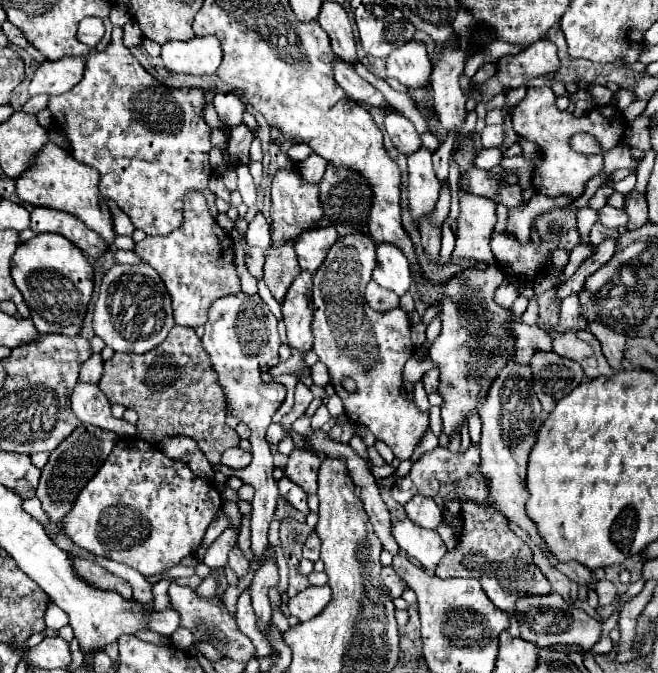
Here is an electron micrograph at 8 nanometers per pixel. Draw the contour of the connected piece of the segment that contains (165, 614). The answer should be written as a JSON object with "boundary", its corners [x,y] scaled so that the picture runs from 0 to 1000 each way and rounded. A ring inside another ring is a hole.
{"boundary":[[[248,905],[248,908],[229,908],[223,917],[223,932],[229,938],[239,938],[242,944],[263,944],[263,938],[272,932],[272,914],[266,905]]]}

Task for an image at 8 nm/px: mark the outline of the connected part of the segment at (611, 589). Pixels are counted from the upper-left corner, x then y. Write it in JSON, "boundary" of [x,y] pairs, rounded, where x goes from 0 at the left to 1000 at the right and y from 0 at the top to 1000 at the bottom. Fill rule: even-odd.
{"boundary":[[[913,860],[913,863],[907,866],[907,884],[910,884],[913,902],[916,902],[916,899],[929,899],[929,896],[938,890],[938,872],[935,872],[929,863]]]}

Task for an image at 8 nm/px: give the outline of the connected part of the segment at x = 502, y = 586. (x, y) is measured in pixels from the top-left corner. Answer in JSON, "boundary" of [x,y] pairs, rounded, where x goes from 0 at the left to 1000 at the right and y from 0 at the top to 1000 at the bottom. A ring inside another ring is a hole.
{"boundary":[[[713,744],[701,750],[701,771],[704,792],[695,804],[695,813],[667,834],[661,845],[664,857],[728,860],[740,887],[771,911],[780,911],[780,899],[786,896],[786,890],[801,884],[828,884],[837,878],[834,863],[810,837],[807,816],[774,786],[774,774],[767,774],[767,768],[755,756]]]}

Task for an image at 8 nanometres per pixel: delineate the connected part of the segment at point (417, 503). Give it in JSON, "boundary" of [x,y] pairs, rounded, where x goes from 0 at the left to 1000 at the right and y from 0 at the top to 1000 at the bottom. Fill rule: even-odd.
{"boundary":[[[634,736],[616,750],[616,759],[619,759],[619,768],[637,777],[640,783],[664,786],[664,780],[670,777],[670,756],[658,741]]]}

